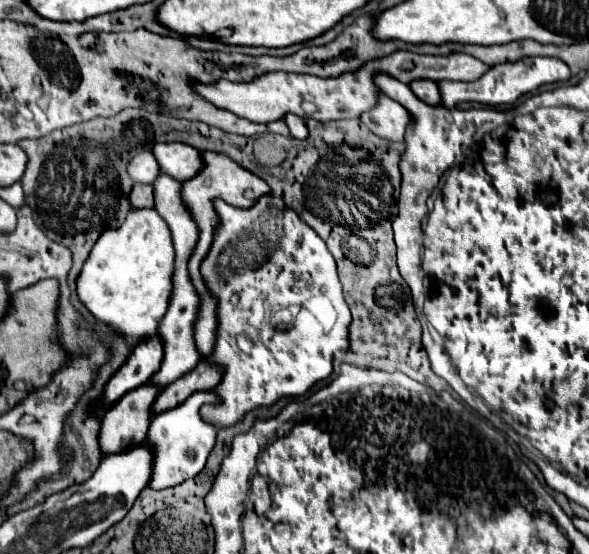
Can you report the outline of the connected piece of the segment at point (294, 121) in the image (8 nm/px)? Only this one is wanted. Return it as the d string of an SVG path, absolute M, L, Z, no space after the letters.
M289 113L289 115L285 115L285 123L287 123L289 131L291 131L291 137L295 137L295 139L305 139L307 137L307 125L305 125L305 121L301 117Z

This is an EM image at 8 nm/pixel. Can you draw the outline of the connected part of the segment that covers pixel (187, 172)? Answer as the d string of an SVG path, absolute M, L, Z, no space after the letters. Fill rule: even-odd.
M157 143L153 147L153 155L159 163L161 173L187 181L201 169L201 153L187 143Z

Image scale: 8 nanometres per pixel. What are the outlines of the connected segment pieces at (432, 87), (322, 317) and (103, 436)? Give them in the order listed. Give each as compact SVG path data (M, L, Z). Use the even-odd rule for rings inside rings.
M419 79L409 83L409 87L413 89L413 93L427 105L439 105L441 103L441 95L437 91L437 83L429 81L429 79Z
M267 193L249 209L237 209L221 199L215 199L213 207L219 215L219 225L213 235L213 245L201 261L201 275L209 293L217 297L219 331L215 343L217 351L203 357L203 361L219 365L223 369L223 379L213 389L219 401L203 405L201 417L209 425L225 429L241 423L253 409L271 407L281 397L303 395L317 381L327 379L333 369L335 351L349 349L349 327L353 317L343 297L335 259L325 241L293 209L289 209L283 199ZM239 335L251 337L251 353L239 349Z
M141 385L127 395L123 395L117 403L111 405L111 409L105 411L101 431L99 431L99 449L103 455L113 455L113 453L123 453L129 451L131 447L137 447L145 441L145 431L149 429L149 423L153 419L151 415L151 403L157 397L159 389L153 385Z

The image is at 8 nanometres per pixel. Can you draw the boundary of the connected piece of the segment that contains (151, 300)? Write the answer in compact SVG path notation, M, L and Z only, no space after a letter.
M133 209L119 229L107 229L93 245L77 277L77 297L89 313L105 323L129 347L137 347L145 337L157 333L157 323L165 315L171 295L173 243L167 223L155 209Z

